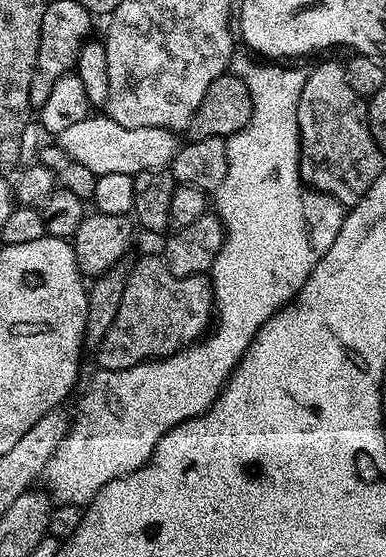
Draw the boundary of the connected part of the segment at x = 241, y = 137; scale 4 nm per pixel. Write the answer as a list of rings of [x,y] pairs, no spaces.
[[[237,57],[234,58],[231,64],[232,74],[239,76],[247,85],[247,93],[251,93],[253,112],[251,113],[251,121],[247,121],[247,125],[243,129],[239,129],[239,133],[235,133],[225,140],[225,148],[227,149],[227,177],[223,177],[223,185],[219,185],[219,189],[215,192],[215,199],[217,199],[215,214],[225,227],[225,240],[211,268],[213,301],[215,304],[215,326],[212,328],[211,334],[204,341],[198,341],[192,347],[185,347],[182,351],[176,351],[176,353],[169,355],[165,359],[150,359],[147,363],[140,363],[122,371],[97,369],[97,372],[93,375],[93,380],[89,383],[89,388],[85,391],[85,396],[81,399],[81,412],[75,415],[69,432],[63,437],[59,449],[55,449],[51,461],[47,461],[47,465],[45,466],[43,483],[46,483],[46,485],[44,484],[44,486],[47,488],[48,494],[58,504],[76,503],[78,505],[87,505],[97,496],[97,491],[103,489],[103,485],[107,485],[116,479],[121,479],[125,475],[132,473],[135,469],[145,466],[149,458],[153,455],[155,445],[159,445],[159,441],[167,432],[175,429],[180,423],[197,419],[202,413],[208,411],[213,406],[214,401],[221,396],[221,389],[224,387],[225,382],[229,380],[229,374],[235,370],[237,362],[245,356],[245,350],[251,345],[255,333],[259,333],[259,329],[275,312],[283,310],[301,292],[303,285],[307,281],[307,277],[311,277],[315,265],[319,265],[319,261],[325,256],[327,249],[331,249],[331,245],[335,245],[335,237],[339,237],[339,229],[343,225],[347,214],[346,204],[335,201],[335,197],[325,195],[321,191],[315,191],[306,187],[304,181],[301,180],[301,134],[299,133],[299,125],[297,124],[297,106],[299,105],[299,93],[303,93],[303,85],[305,84],[305,76],[307,74],[306,68],[297,67],[301,65],[282,65],[277,61],[254,61],[252,58],[249,59]]]

